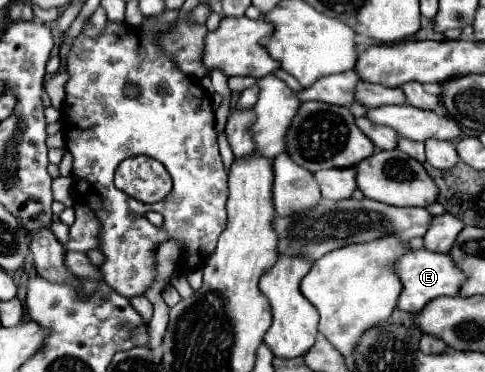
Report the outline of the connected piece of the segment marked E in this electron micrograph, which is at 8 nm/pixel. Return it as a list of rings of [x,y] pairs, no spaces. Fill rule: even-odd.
[[[410,250],[396,262],[394,270],[404,286],[398,300],[398,308],[412,314],[418,314],[434,298],[458,296],[460,286],[466,280],[466,274],[462,274],[462,270],[454,264],[454,260],[448,254],[438,254],[430,250]]]

